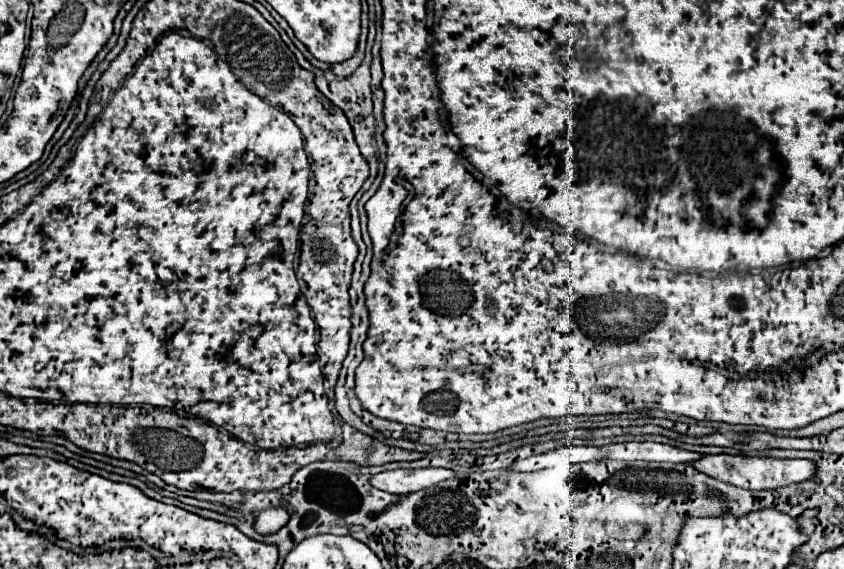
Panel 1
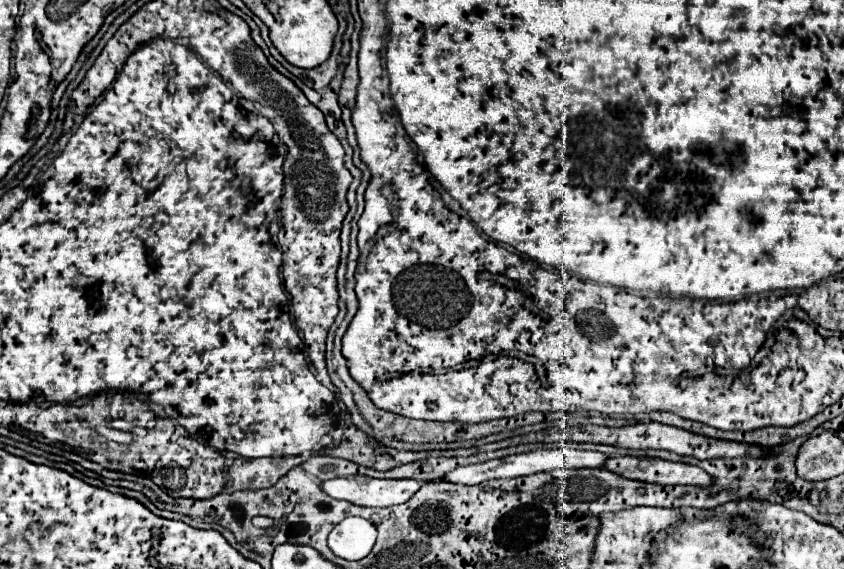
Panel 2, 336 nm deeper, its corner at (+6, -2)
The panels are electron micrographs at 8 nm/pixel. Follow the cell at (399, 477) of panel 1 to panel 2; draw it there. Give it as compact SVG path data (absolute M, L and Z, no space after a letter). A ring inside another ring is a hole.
M368 476L334 478L322 484L324 492L336 500L348 500L360 506L394 506L402 504L418 492L422 482L414 478L378 480Z

